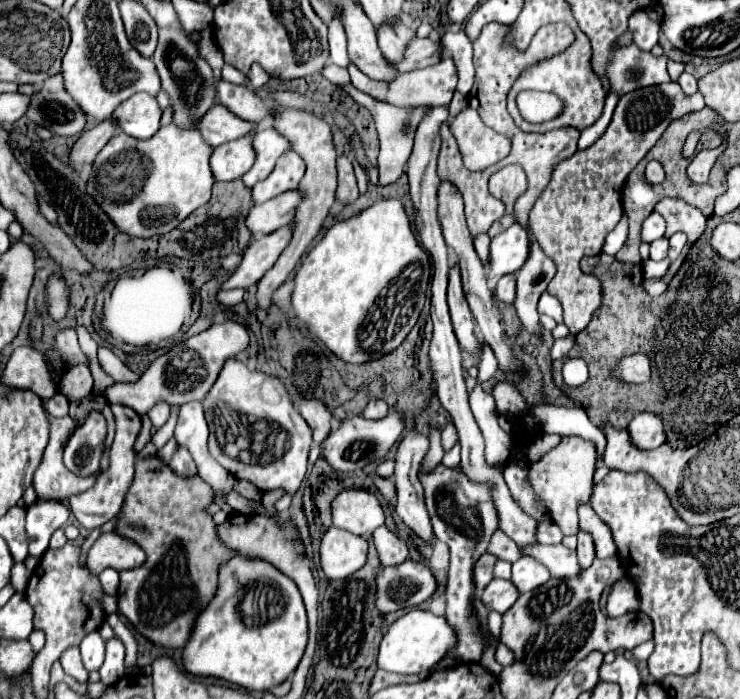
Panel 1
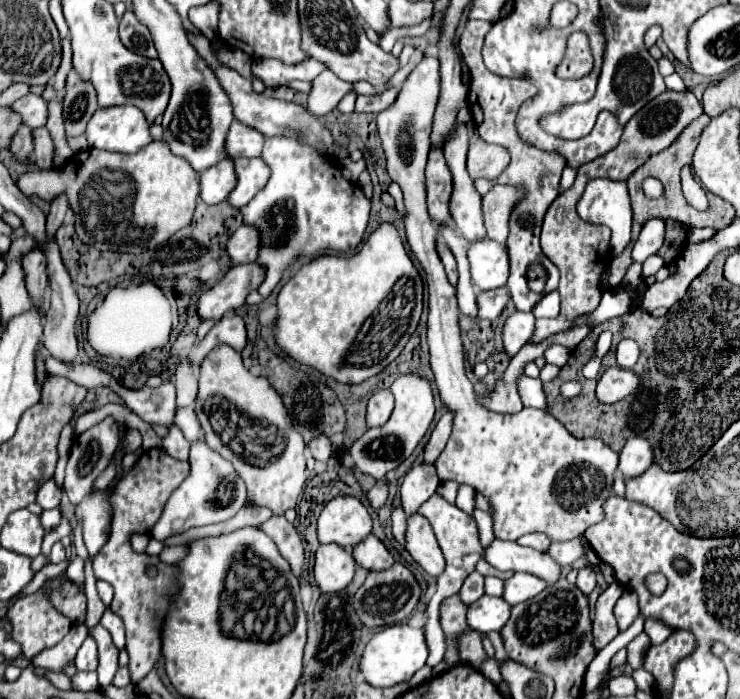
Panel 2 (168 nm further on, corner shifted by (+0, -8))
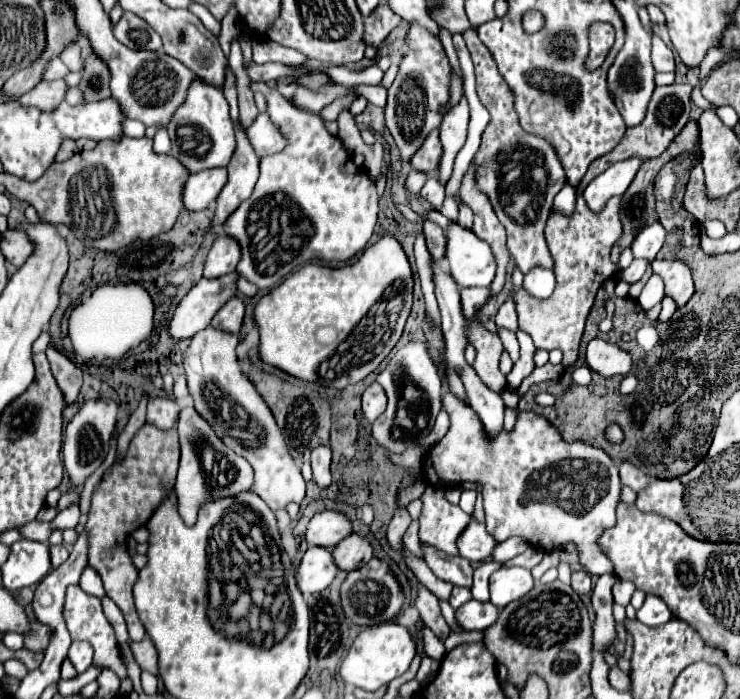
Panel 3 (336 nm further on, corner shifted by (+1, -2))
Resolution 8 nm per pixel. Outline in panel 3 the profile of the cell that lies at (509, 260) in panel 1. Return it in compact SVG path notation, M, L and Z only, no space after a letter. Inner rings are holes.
M457 223L447 231L447 261L459 287L489 287L497 273L489 243Z

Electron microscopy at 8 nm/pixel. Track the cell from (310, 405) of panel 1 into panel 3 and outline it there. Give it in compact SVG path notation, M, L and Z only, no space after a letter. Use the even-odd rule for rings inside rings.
M317 445L311 451L311 467L313 467L313 479L319 487L327 487L331 483L331 449L329 445Z

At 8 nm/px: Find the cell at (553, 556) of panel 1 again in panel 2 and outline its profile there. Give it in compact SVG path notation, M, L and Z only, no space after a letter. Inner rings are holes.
M494 539L484 549L482 557L500 571L524 571L550 583L556 583L562 573L562 567L548 553L522 547L514 541Z

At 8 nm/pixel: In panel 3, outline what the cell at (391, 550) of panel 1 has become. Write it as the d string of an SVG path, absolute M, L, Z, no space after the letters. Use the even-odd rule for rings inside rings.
M353 533L347 539L343 539L339 545L335 545L333 557L339 569L353 571L365 565L367 561L371 561L375 557L375 549L367 537L363 537L361 533Z

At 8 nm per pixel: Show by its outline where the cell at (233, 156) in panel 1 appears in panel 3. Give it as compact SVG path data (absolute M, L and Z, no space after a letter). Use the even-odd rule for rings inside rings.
M225 167L205 169L205 171L191 175L185 183L185 189L183 189L185 207L189 211L201 211L205 207L211 207L225 183L227 183L227 169Z

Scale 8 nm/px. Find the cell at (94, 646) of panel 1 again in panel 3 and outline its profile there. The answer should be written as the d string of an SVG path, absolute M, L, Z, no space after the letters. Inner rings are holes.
M73 641L69 647L69 659L79 673L83 673L93 661L93 649L87 641Z

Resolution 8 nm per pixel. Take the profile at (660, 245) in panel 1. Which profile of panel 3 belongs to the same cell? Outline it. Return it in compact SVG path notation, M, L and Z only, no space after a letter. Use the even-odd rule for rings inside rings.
M633 259L633 263L621 271L621 279L625 279L627 283L635 283L643 277L643 273L647 271L649 265L651 265L651 261L647 261L647 259Z

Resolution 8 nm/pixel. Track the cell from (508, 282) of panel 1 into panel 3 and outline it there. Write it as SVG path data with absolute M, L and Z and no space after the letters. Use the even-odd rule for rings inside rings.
M471 287L471 289L461 289L461 301L463 301L463 313L467 317L473 317L491 297L491 289L483 287Z

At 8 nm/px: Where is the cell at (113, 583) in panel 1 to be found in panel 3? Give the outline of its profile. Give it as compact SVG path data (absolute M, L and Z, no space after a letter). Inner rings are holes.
M89 567L87 571L83 571L83 577L79 581L79 587L85 591L85 593L91 593L95 597L103 597L105 595L105 589L103 589L103 583L101 583L101 577Z

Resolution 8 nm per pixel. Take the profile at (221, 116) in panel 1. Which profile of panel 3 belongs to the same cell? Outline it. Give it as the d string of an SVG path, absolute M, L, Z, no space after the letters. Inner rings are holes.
M259 113L257 119L247 127L247 139L257 157L277 153L285 145L281 133L275 129L275 125L271 125L271 119L265 113Z

